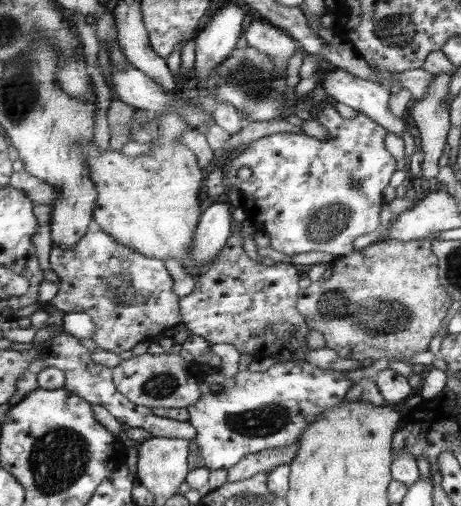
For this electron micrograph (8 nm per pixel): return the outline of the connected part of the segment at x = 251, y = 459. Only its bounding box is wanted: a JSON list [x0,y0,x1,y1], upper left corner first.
[228,439,299,482]

